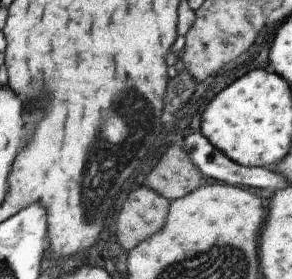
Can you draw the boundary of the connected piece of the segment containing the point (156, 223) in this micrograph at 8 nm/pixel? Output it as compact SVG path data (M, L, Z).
M137 187L125 197L117 215L117 243L129 251L160 229L165 221L168 199L145 187Z

